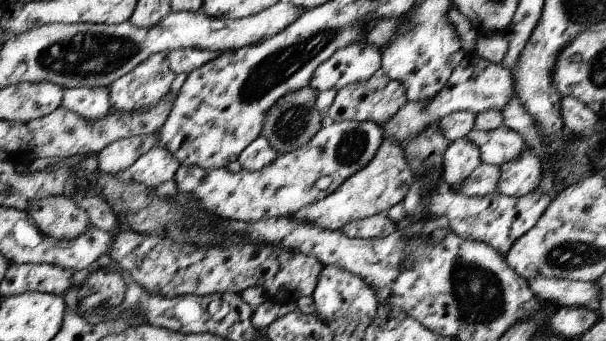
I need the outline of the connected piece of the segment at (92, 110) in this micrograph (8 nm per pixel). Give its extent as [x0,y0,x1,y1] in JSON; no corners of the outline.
[62,87,112,122]

